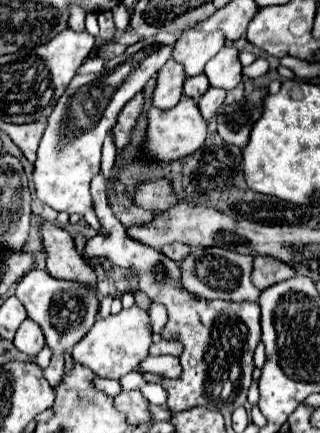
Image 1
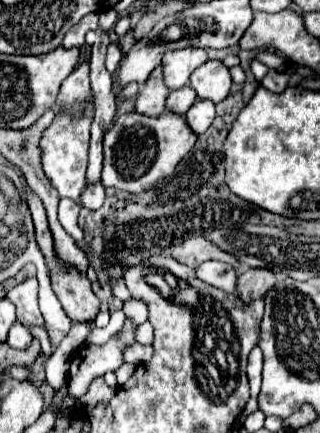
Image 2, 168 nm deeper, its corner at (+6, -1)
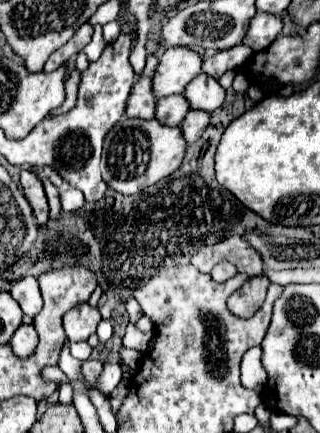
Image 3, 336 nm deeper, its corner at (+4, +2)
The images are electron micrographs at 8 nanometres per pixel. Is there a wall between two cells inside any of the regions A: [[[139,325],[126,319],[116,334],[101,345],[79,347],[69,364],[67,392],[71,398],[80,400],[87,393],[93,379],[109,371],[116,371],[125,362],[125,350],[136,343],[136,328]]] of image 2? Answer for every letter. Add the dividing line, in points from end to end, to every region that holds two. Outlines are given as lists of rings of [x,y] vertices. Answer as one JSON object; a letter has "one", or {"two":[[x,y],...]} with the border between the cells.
{"A":"one"}

